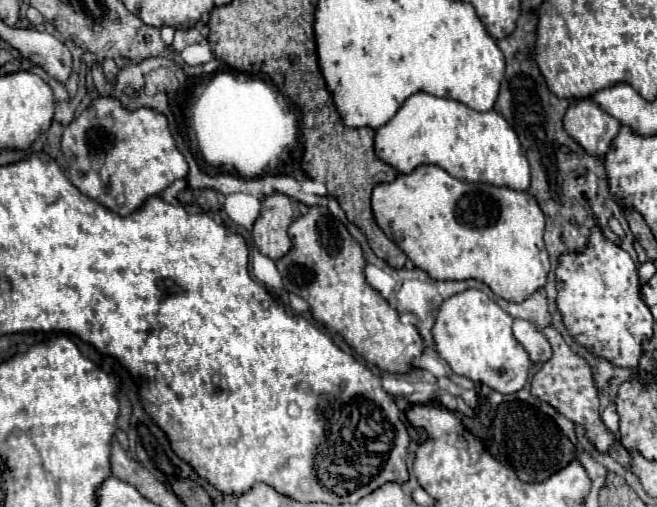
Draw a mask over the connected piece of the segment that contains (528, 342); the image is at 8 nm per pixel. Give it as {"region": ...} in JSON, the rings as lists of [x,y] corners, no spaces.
{"region":[[[516,319],[512,329],[514,329],[514,337],[518,339],[518,343],[524,345],[524,349],[528,351],[528,355],[534,363],[538,363],[538,361],[544,363],[552,357],[552,347],[550,347],[546,335],[540,333],[540,329],[532,321]]]}

